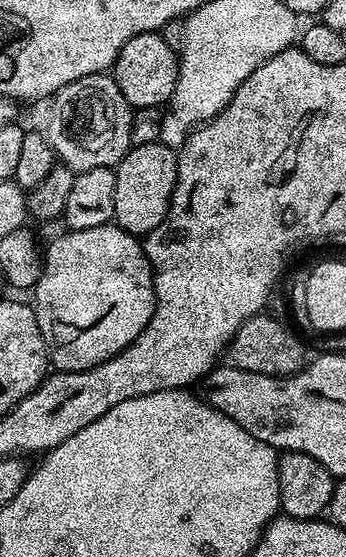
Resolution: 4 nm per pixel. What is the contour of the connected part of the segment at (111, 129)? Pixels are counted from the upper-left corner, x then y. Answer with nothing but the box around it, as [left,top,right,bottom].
[47,73,134,172]

